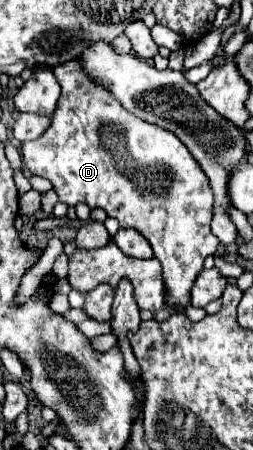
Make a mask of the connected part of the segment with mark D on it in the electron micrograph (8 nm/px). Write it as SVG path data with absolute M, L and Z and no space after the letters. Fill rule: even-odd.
M70 60L58 64L54 68L54 76L62 86L58 108L52 116L50 128L42 134L42 138L22 144L20 152L24 166L34 176L48 178L60 202L68 206L86 202L90 208L102 208L110 218L116 218L122 228L138 230L150 242L154 258L158 258L162 264L166 306L172 306L176 312L184 312L186 304L190 302L190 288L202 272L204 258L212 256L220 244L210 232L214 194L206 174L172 132L166 132L126 112L118 100L108 94L108 90L102 90L102 86L96 86L86 78L80 62Z

